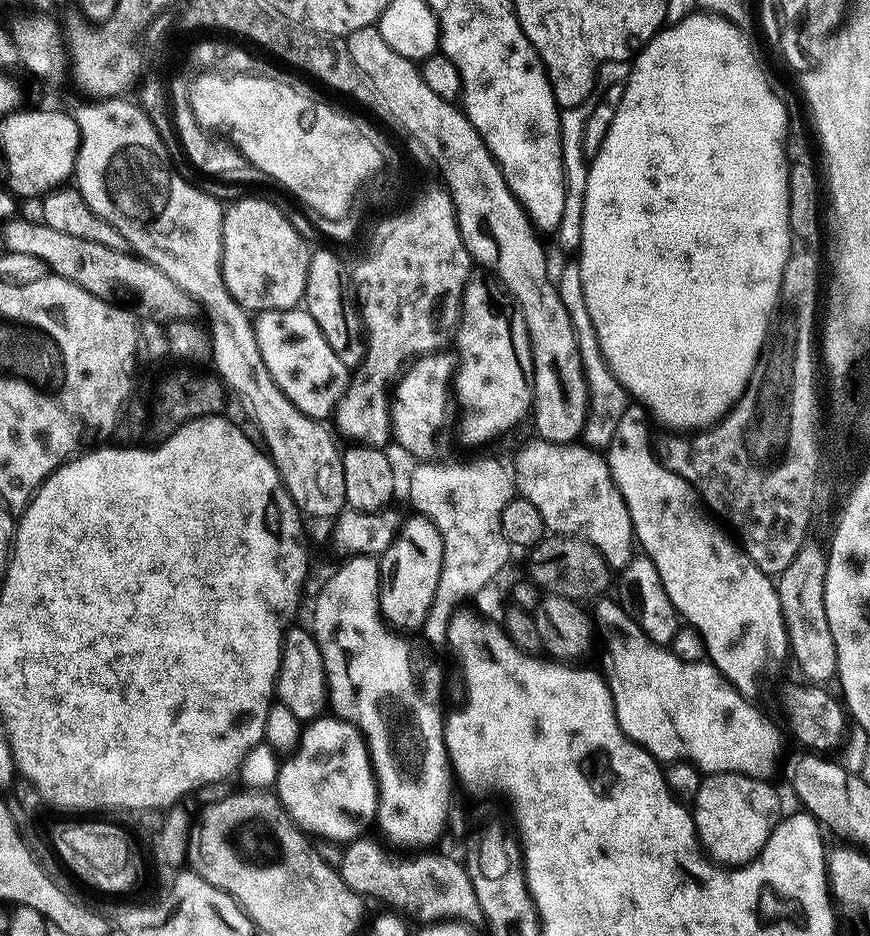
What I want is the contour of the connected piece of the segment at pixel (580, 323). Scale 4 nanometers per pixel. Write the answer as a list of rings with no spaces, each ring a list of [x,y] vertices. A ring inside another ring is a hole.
[[[572,262],[561,270],[558,287],[562,298],[562,306],[566,306],[566,310],[570,314],[570,322],[574,322],[576,341],[584,367],[584,377],[588,383],[588,417],[584,423],[582,440],[589,448],[604,450],[607,449],[610,438],[614,438],[614,430],[618,430],[618,422],[622,418],[622,414],[626,414],[630,397],[627,390],[622,386],[620,379],[610,370],[610,366],[600,349],[592,319],[586,310],[586,298],[582,290],[579,263]]]

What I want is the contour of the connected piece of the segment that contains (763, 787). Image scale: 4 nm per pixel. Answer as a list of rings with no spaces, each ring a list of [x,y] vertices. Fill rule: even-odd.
[[[714,772],[701,779],[694,801],[696,835],[704,851],[717,864],[748,864],[766,846],[781,815],[780,796],[768,783],[767,779],[743,776],[741,772]]]

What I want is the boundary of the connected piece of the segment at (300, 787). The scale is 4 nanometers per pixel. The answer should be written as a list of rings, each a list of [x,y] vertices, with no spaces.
[[[325,714],[309,723],[300,733],[300,743],[279,765],[274,791],[280,797],[280,805],[297,828],[313,837],[325,836],[328,840],[351,842],[363,837],[368,827],[376,820],[378,803],[378,781],[368,751],[368,742],[363,732],[354,724],[332,714]]]

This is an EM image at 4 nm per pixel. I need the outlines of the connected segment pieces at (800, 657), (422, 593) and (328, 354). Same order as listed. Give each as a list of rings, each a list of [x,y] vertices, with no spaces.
[[[815,538],[804,541],[794,554],[794,562],[779,573],[775,581],[776,593],[782,606],[782,618],[788,631],[788,651],[796,659],[796,668],[812,686],[828,686],[837,679],[838,650],[834,650],[834,634],[826,622],[826,566],[828,554],[825,545]]]
[[[412,514],[412,517],[401,523],[394,542],[379,557],[380,565],[380,614],[393,629],[416,628],[423,629],[424,619],[428,616],[430,606],[434,602],[434,594],[438,590],[438,578],[442,574],[442,534],[434,526],[430,517],[423,514]]]
[[[303,307],[270,310],[259,313],[254,320],[257,346],[274,382],[302,412],[315,421],[327,421],[348,390],[350,370],[330,350],[330,342],[318,330],[318,322]]]

